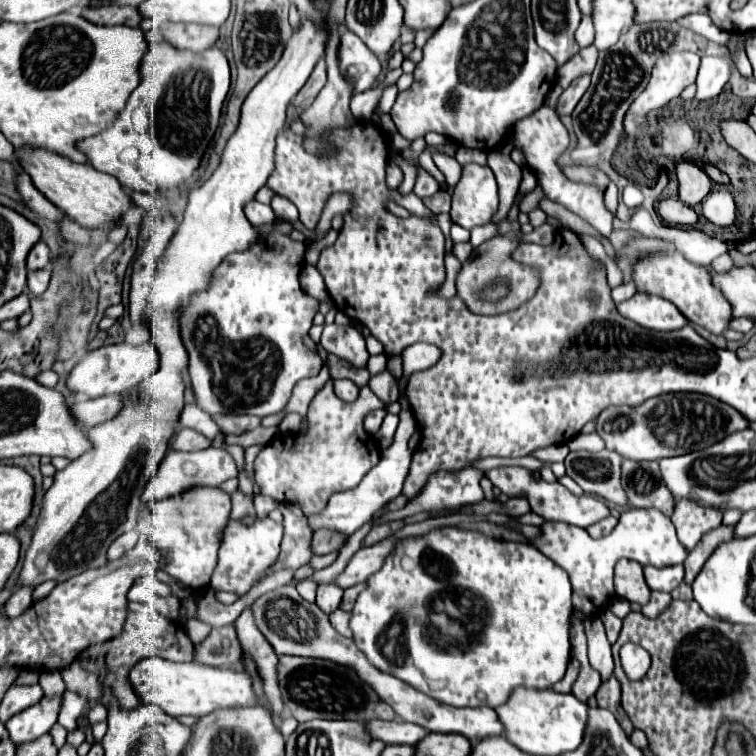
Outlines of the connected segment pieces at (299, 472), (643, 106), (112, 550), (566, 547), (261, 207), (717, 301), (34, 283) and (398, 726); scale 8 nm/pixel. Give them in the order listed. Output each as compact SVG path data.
M330 378L310 402L306 432L276 436L254 460L254 474L262 494L278 502L300 504L304 516L318 514L332 494L358 486L360 480L378 464L380 456L376 438L364 430L364 416L382 408L382 402L368 386L362 386L358 400L346 404L334 394L332 380Z
M690 52L664 54L664 56L656 62L656 66L654 66L654 70L652 70L652 78L650 78L646 90L634 100L634 104L632 104L630 110L626 112L624 128L626 128L628 136L638 138L638 136L642 134L642 130L644 130L644 124L646 124L646 116L648 116L648 112L662 108L662 106L668 104L670 100L678 98L680 92L682 92L686 86L694 84L694 82L696 82L696 74L698 74L698 66L700 66L700 58L694 56L694 54L690 54Z
M130 530L130 532L118 536L118 538L112 542L112 546L108 548L108 560L120 558L124 552L128 552L130 548L134 548L136 542L138 542L138 532L136 532L136 530Z
M656 508L622 510L616 528L602 538L590 538L590 534L584 528L570 526L566 522L544 522L540 526L540 536L530 538L528 542L568 572L572 582L574 610L586 616L600 616L614 600L612 576L614 576L614 564L620 558L636 560L642 566L650 564L656 568L666 568L682 564L688 556L686 546L682 546L676 538L672 520L662 512L658 512Z
M252 200L250 204L246 204L246 218L250 220L250 224L266 224L266 222L272 222L276 216L272 212L270 206L266 204L260 204L256 200Z
M664 252L664 254L654 254L650 258L640 260L634 266L634 282L638 286L638 292L650 292L656 296L662 296L678 306L678 310L694 324L710 330L712 334L722 334L732 316L730 302L722 296L720 290L712 286L710 272L706 268L700 268L692 262L688 262L680 252Z
M50 268L28 272L28 290L32 296L40 296L42 292L46 292L48 282L50 282Z
M372 720L366 724L368 732L372 734L372 738L378 738L386 744L408 744L414 746L416 742L420 742L426 736L426 730L420 728L418 724L410 724L410 722L402 722L402 720Z

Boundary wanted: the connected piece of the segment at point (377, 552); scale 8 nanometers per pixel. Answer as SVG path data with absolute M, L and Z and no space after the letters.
M390 536L374 546L362 546L354 558L350 558L346 570L340 574L340 578L336 580L336 584L340 588L350 588L358 582L368 580L374 572L378 572L378 568L382 568L382 560L386 560L386 552L390 552L390 548L394 548L394 544L398 544L400 538Z

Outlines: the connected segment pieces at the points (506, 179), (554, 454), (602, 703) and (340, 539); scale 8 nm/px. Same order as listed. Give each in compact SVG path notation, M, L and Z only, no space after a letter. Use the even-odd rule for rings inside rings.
M500 152L488 154L488 166L496 174L496 182L500 188L500 208L494 216L494 220L490 220L490 222L500 222L506 218L506 214L510 212L510 208L514 204L514 196L518 192L522 172L520 172L520 166L514 164L510 156L500 154Z
M562 444L562 446L550 446L550 448L538 448L538 452L532 452L530 456L544 462L544 464L554 464L554 462L562 462L566 456L568 456L568 446Z
M612 676L612 680L608 680L606 684L602 684L602 686L598 688L598 692L596 692L596 702L598 702L600 708L606 708L606 710L610 710L610 712L616 716L616 720L618 720L618 724L622 726L622 730L626 732L626 736L632 734L634 726L632 726L630 718L626 716L624 708L620 706L620 684L618 684L618 680L616 680L614 676Z
M318 528L314 532L314 540L312 540L312 552L314 554L328 554L338 550L344 542L348 540L348 536L342 536L338 532L330 532L328 528Z

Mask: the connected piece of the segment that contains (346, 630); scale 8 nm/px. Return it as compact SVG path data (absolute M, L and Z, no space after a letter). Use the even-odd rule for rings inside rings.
M340 608L336 610L336 612L332 612L330 614L330 622L332 622L332 626L342 634L342 636L352 636L352 632L350 632L350 612L342 612Z

